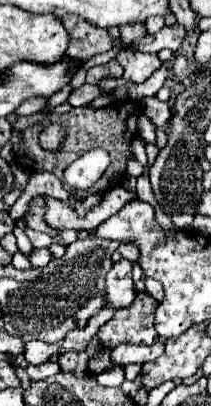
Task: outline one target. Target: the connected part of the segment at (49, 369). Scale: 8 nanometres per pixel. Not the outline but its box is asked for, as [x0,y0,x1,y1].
[26,362,61,380]

